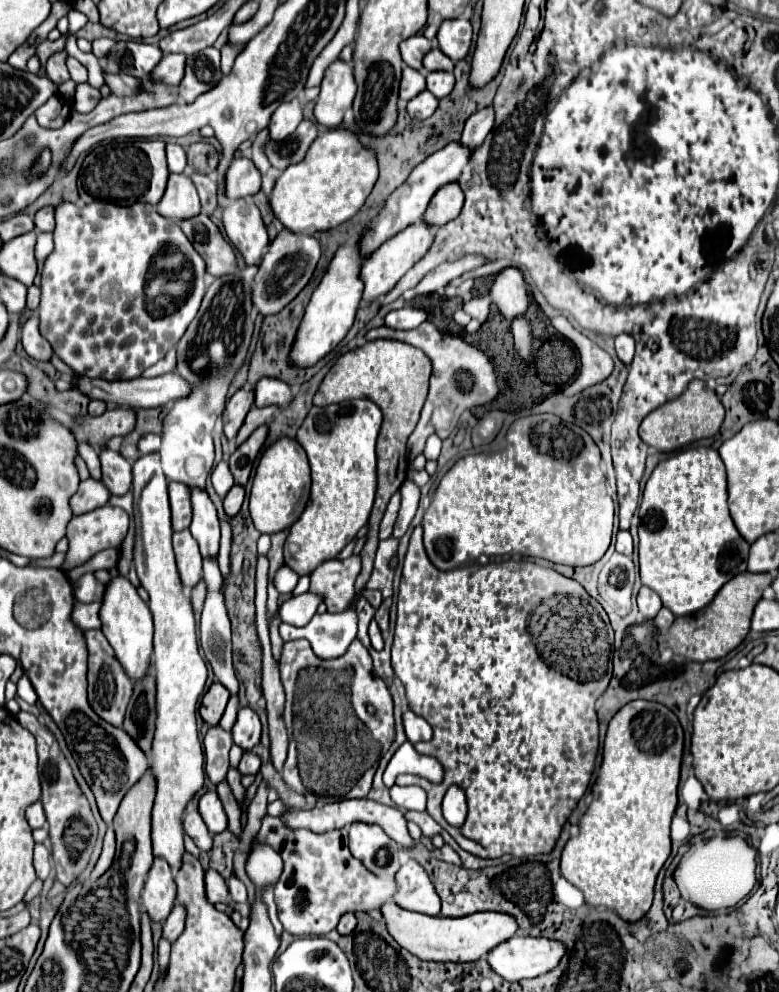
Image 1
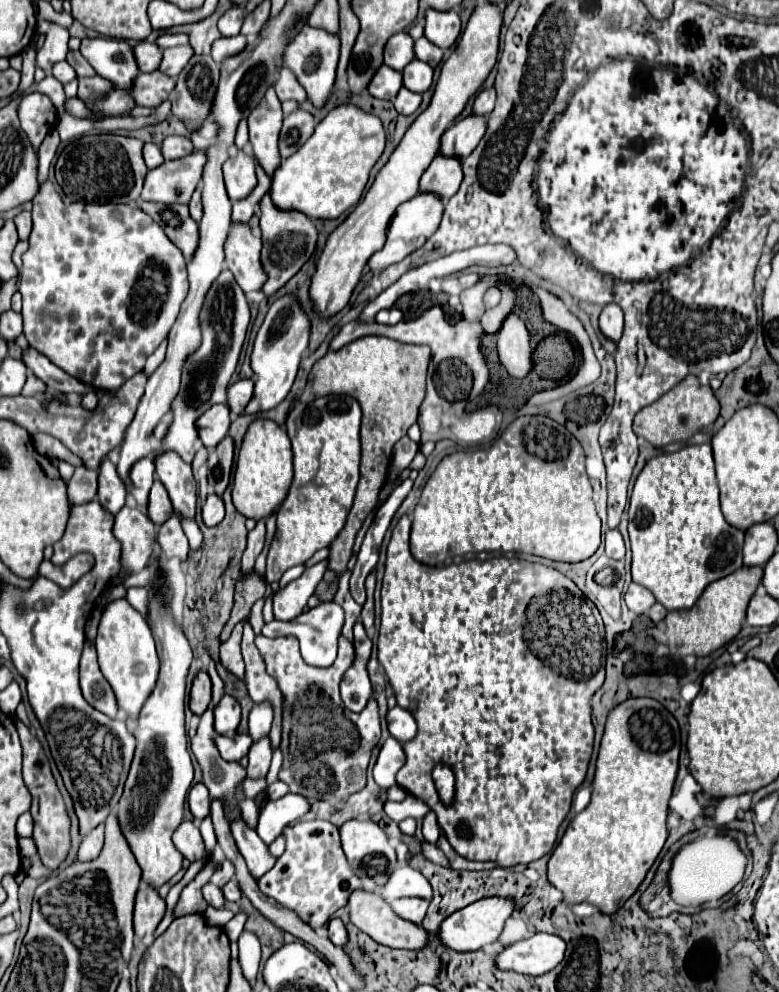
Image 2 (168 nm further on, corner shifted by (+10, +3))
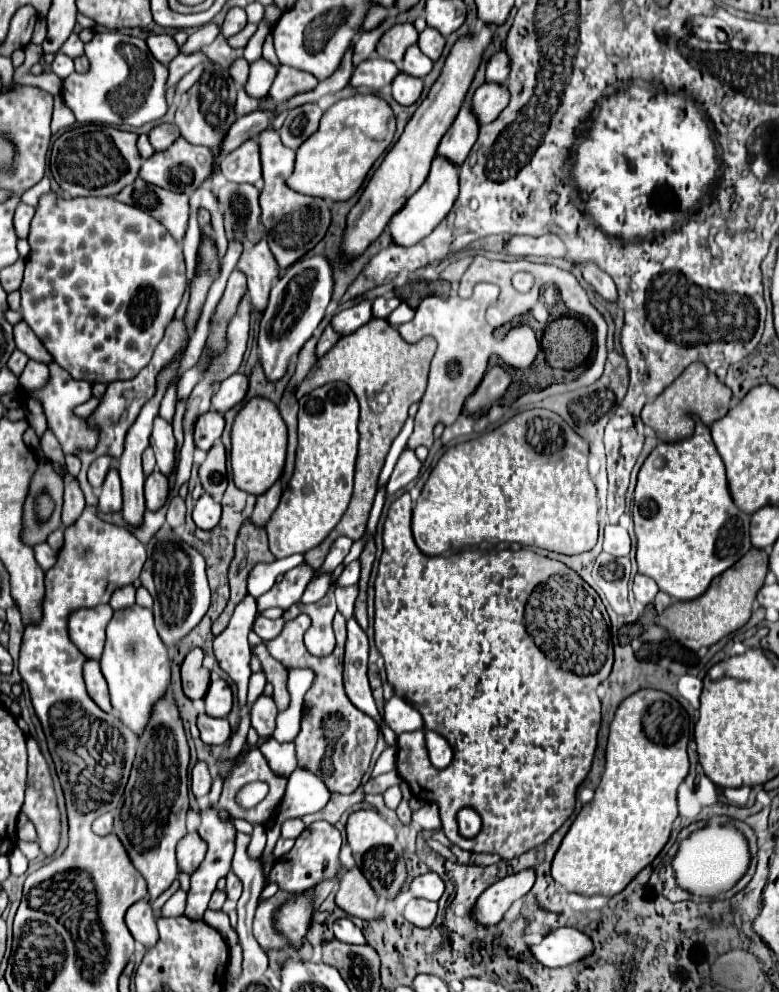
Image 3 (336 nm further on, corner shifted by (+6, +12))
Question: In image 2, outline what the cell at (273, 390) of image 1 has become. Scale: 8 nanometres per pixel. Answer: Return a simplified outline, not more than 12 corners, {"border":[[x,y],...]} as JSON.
{"border":[[239,379],[227,389],[233,415],[245,411],[253,393],[251,379]]}

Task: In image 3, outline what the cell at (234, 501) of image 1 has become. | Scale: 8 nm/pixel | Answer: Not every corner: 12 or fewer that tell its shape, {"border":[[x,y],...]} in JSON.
{"border":[[203,494],[193,508],[195,524],[211,530],[219,524],[221,504]]}

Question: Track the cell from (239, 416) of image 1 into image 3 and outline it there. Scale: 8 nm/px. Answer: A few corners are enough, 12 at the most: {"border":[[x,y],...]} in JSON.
{"border":[[205,412],[195,424],[195,444],[209,450],[223,434],[225,418]]}

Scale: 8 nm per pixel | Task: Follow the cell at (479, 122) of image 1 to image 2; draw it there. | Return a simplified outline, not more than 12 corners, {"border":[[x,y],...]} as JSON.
{"border":[[495,87],[483,89],[473,113],[489,115],[495,105]]}

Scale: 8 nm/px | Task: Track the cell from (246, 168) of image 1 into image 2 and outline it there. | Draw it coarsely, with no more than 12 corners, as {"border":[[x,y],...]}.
{"border":[[241,149],[223,163],[231,201],[257,185],[257,161]]}

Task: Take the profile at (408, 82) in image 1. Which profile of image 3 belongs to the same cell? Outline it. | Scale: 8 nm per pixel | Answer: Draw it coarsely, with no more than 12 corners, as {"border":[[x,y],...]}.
{"border":[[369,58],[353,70],[351,86],[381,90],[399,68]]}

